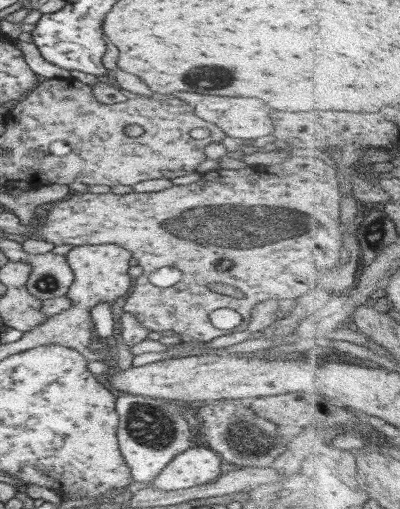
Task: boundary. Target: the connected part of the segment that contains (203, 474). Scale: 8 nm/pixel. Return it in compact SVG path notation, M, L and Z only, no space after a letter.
M193 445L183 453L175 455L147 484L164 492L185 490L212 483L221 475L223 461L211 449L203 445Z

